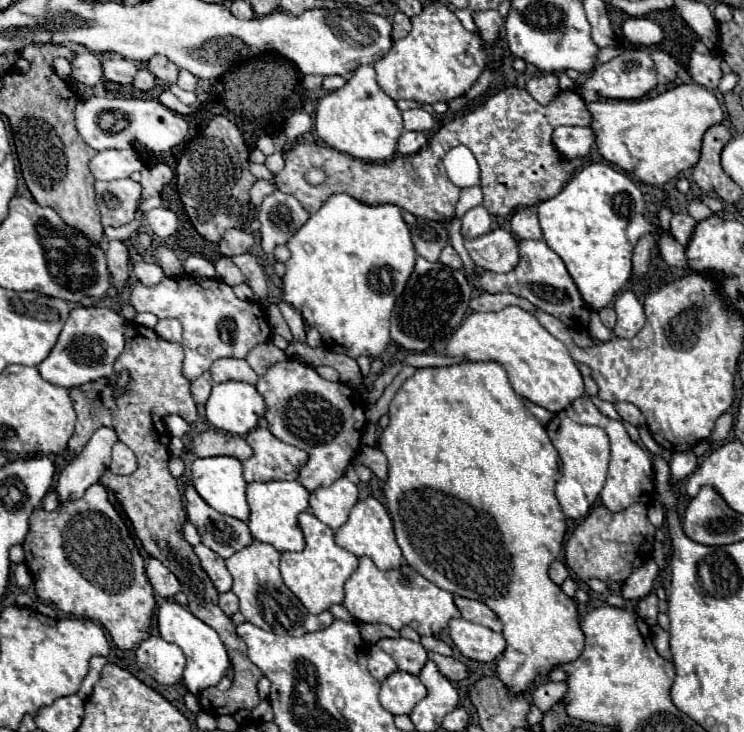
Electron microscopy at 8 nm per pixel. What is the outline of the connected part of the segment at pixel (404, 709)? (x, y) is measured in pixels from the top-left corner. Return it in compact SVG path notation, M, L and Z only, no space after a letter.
M395 671L381 683L379 703L393 715L409 715L425 695L427 687L417 675Z

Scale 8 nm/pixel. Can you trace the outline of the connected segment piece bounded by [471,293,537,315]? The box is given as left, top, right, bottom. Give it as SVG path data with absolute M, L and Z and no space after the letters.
M481 293L479 297L471 299L471 309L473 311L501 311L507 305L517 305L517 307L533 313L533 315L537 311L527 299L521 299L521 297L515 297L515 295L509 295L509 293L497 293L497 295Z

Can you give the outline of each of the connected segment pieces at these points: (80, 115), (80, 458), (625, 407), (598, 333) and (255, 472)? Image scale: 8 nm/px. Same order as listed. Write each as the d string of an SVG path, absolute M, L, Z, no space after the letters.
M117 97L81 99L75 107L75 121L83 141L95 151L125 149L139 141L141 147L155 153L163 153L179 145L189 131L187 121L181 115L169 111L159 101L145 101L145 99L117 99Z
M101 427L93 433L81 455L77 455L59 475L55 493L59 497L59 505L67 501L81 499L83 493L99 481L103 471L111 461L111 447L115 445L117 435L113 429Z
M615 403L615 411L619 413L619 417L623 421L627 421L635 427L645 427L645 417L633 403Z
M591 313L589 333L591 333L597 341L607 341L607 339L611 339L611 329L607 329L607 327L601 323L601 319L599 319L597 313Z
M255 427L247 433L247 443L253 447L253 457L243 461L245 481L275 481L287 479L293 481L299 475L301 465L307 463L307 453L279 441L271 435L269 429Z

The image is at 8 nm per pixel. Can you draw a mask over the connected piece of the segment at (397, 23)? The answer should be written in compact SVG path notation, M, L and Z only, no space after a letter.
M397 13L395 15L395 21L393 21L393 39L403 39L407 37L407 33L411 31L411 21L405 13Z

